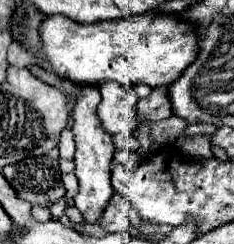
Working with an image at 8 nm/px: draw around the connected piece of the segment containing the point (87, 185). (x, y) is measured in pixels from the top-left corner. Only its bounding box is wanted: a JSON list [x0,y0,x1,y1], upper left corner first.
[71,86,115,224]

